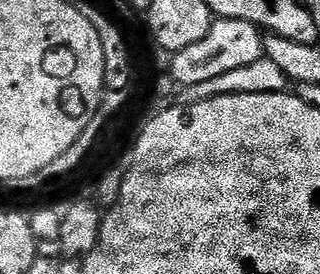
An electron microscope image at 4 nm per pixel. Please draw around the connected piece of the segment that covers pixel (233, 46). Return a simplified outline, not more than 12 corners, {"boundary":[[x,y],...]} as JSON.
{"boundary":[[215,18],[196,45],[173,52],[179,88],[224,77],[264,58],[264,35]]}

